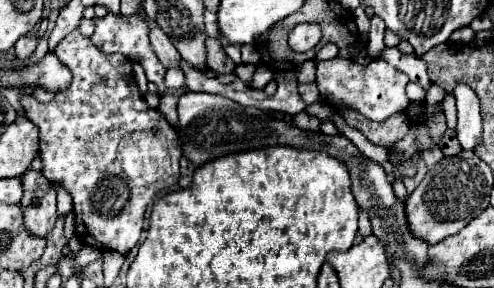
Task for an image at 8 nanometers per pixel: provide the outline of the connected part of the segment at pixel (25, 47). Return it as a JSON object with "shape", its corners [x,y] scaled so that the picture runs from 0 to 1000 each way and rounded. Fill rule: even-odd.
{"shape":[[[45,125],[40,132],[40,146],[32,146],[32,201],[36,208],[45,208],[45,215],[57,215],[57,201],[69,188],[69,174],[73,174],[73,153],[77,153],[77,139],[73,139],[73,125]]]}

